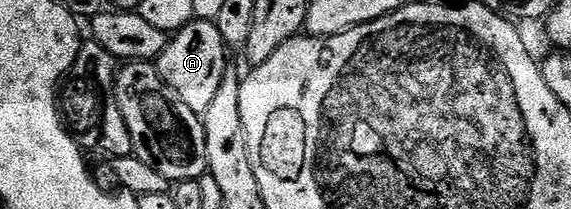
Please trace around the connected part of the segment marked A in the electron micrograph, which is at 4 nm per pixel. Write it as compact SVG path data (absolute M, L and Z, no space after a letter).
M195 18L191 24L173 33L165 50L159 54L156 67L160 78L164 78L164 82L176 90L176 94L180 94L180 102L184 102L188 110L201 114L208 110L212 98L216 98L216 89L220 82L224 82L228 67L226 55L226 43L224 38L220 38L220 30L214 21Z

